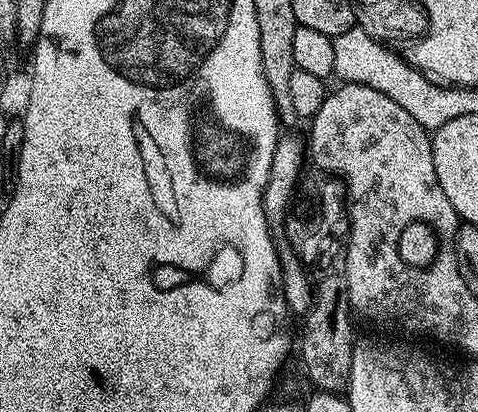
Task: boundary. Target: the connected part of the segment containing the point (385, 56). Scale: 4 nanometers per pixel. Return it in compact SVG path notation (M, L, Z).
M357 26L348 29L344 34L333 37L334 57L336 66L334 76L339 81L348 84L363 84L372 86L372 90L380 90L380 94L388 94L392 102L397 102L399 106L404 106L416 122L427 130L433 130L444 126L444 122L452 122L450 111L446 108L425 108L422 104L422 87L427 77L423 75L417 67L414 68L406 60L401 60L392 47L385 43L373 40L363 28Z

